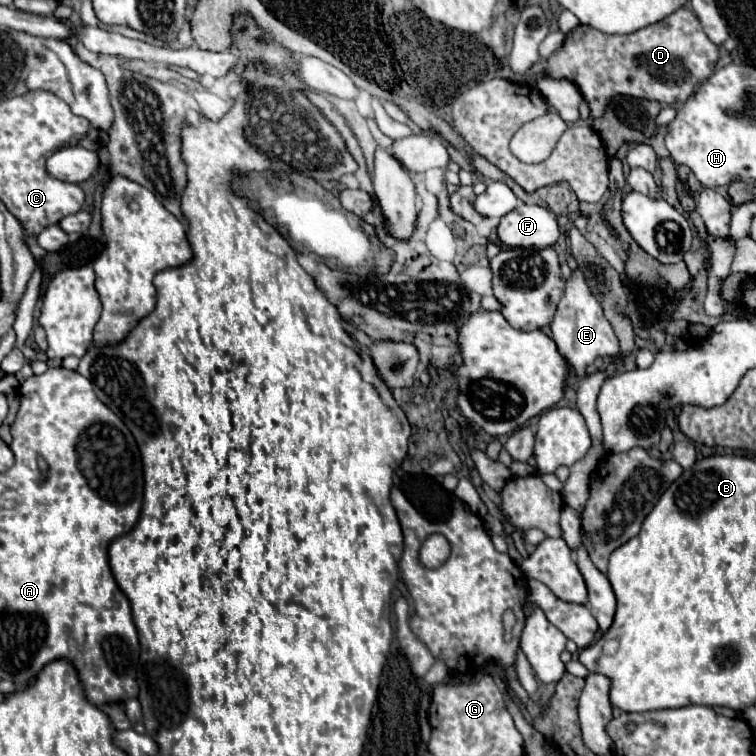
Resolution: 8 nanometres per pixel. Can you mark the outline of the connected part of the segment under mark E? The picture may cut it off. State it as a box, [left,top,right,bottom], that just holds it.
[551,269,619,391]

